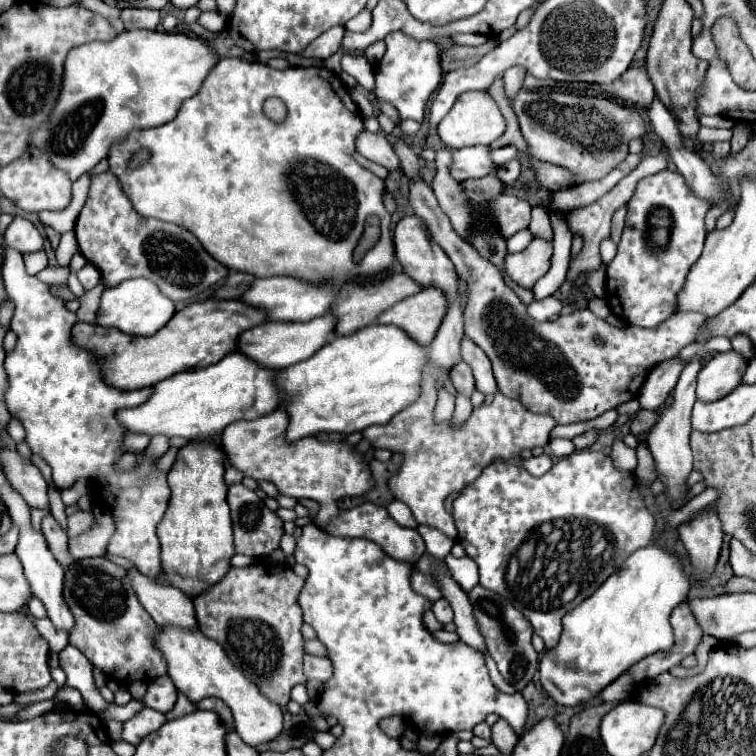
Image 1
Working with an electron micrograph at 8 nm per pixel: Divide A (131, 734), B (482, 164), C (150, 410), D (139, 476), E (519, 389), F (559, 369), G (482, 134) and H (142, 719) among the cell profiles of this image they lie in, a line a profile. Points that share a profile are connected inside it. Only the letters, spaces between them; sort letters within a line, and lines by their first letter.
A H
B
C
D
E F
G

